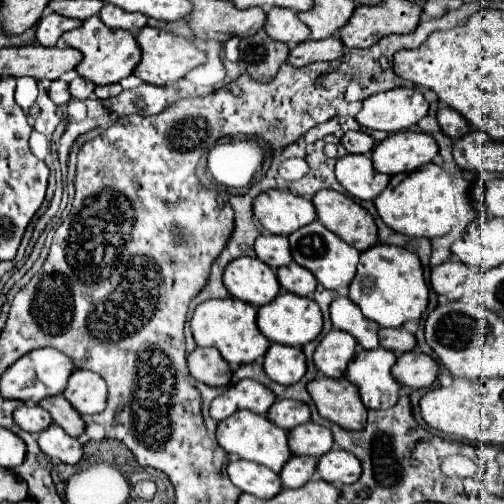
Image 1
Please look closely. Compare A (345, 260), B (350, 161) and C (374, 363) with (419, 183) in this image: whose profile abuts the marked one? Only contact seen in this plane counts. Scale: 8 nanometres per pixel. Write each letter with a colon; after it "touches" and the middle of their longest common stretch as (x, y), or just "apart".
A: apart
B: touches (380, 192)
C: apart

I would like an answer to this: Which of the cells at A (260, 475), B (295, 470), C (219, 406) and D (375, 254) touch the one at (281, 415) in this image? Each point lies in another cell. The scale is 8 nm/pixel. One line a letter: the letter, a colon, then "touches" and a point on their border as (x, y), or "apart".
A: apart
B: apart
C: touches (270, 407)
D: apart

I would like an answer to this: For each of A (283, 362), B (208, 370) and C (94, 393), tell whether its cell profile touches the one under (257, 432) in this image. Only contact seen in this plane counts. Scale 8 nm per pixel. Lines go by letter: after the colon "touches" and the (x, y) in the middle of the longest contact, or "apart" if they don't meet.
A: apart
B: apart
C: apart

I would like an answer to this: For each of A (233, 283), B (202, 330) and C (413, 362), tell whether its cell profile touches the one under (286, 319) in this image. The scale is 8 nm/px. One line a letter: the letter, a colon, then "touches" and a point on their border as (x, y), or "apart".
A: touches (269, 301)
B: touches (259, 329)
C: apart

